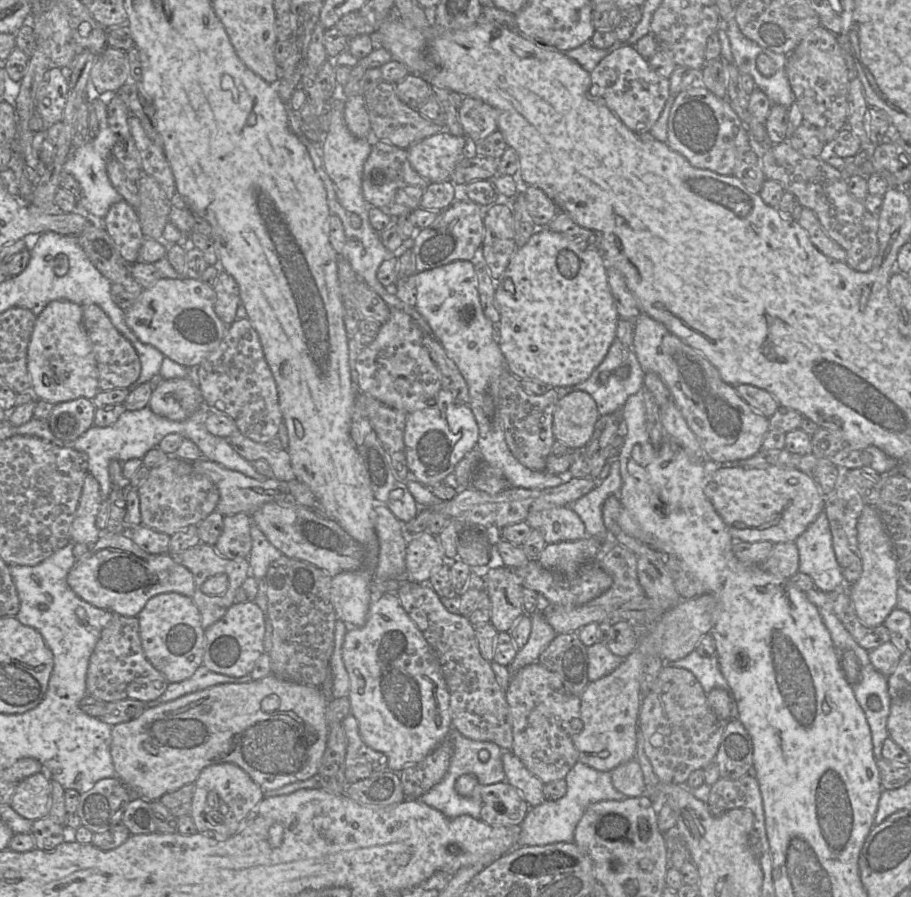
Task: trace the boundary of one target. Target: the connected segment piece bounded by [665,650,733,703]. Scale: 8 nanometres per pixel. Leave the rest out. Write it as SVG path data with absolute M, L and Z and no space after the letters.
M694 650L682 659L665 663L665 666L687 669L693 673L706 694L714 688L724 689L728 693L731 703L733 691L720 670L716 655L702 657Z

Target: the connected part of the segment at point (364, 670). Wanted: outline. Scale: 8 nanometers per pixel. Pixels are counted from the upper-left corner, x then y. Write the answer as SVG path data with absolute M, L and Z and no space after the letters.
M385 593L382 594L381 597L373 597L365 625L359 628L353 628L347 631L345 635L342 646L342 660L350 682L348 694L351 707L350 714L352 714L357 720L360 737L363 742L373 750L381 752L387 756L389 771L399 774L404 767L420 762L448 736L452 729L449 708L449 691L441 667L423 634L403 609L397 597L397 593Z

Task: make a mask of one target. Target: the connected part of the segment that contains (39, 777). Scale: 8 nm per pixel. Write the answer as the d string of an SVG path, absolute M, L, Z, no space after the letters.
M42 771L22 780L10 806L25 819L36 821L49 816L52 801L51 778Z

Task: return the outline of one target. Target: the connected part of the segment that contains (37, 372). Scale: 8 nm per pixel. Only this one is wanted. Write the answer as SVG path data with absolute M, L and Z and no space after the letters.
M54 300L37 316L27 348L27 370L31 378L31 392L38 400L53 405L77 398L93 399L100 391L96 359L84 326L82 306L68 300Z

